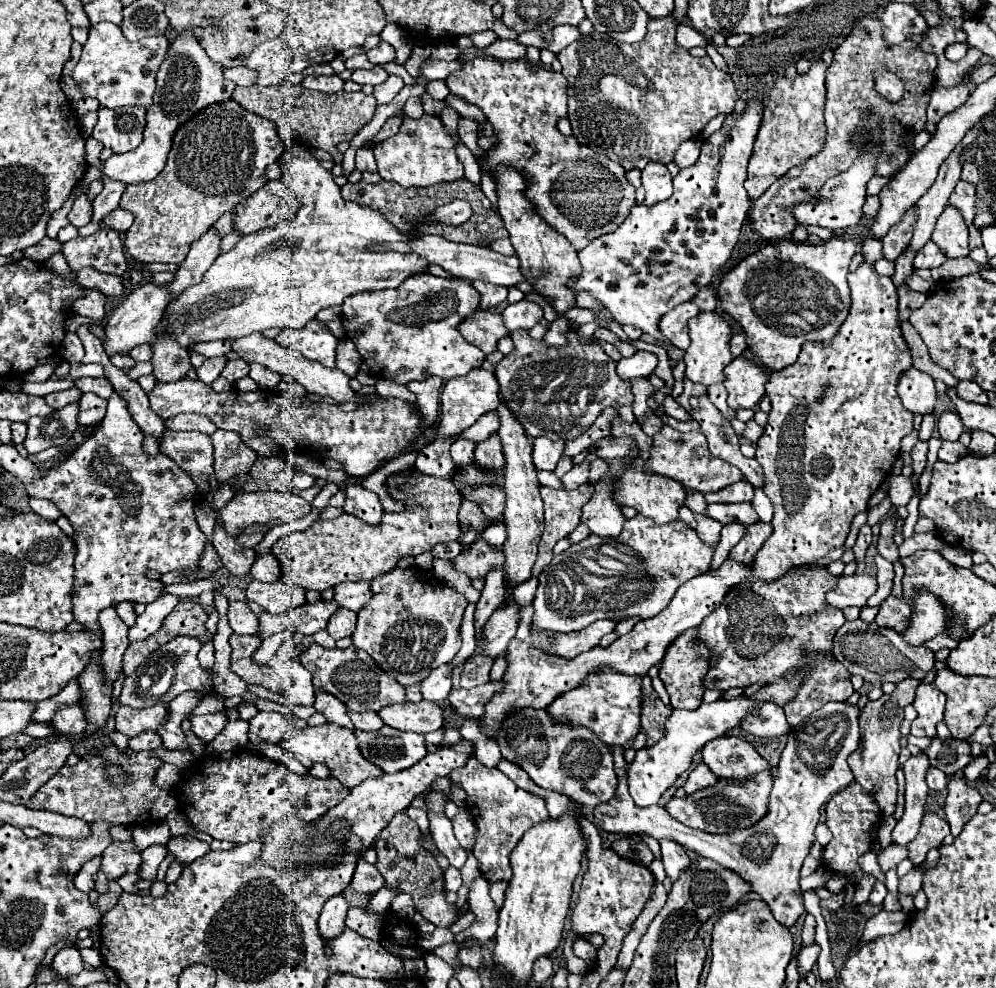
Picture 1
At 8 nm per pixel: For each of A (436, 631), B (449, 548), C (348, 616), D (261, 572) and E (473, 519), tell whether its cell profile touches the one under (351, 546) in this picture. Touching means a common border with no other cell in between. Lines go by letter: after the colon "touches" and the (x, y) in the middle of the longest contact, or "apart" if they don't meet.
A: touches (383, 573)
B: touches (443, 541)
C: apart
D: touches (278, 564)
E: touches (458, 513)

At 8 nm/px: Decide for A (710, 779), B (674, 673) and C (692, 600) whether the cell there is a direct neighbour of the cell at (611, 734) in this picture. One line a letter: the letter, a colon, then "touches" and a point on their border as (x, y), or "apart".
A: apart
B: apart
C: touches (592, 673)

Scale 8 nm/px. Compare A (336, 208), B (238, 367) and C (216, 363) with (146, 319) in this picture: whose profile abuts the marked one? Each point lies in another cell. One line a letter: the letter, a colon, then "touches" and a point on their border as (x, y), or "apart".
A: touches (162, 315)
B: apart
C: apart

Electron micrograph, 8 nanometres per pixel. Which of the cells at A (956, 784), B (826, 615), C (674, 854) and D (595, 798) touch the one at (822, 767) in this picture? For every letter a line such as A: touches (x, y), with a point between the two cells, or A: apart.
A: apart
B: touches (818, 709)
C: touches (674, 841)
D: touches (616, 777)

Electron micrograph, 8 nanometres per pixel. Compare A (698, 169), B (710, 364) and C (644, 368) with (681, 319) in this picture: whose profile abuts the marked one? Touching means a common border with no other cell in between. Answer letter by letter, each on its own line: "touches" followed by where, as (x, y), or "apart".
A: touches (664, 315)
B: touches (688, 330)
C: apart

